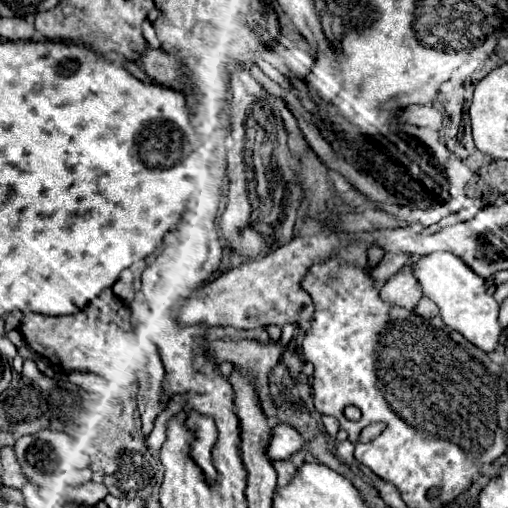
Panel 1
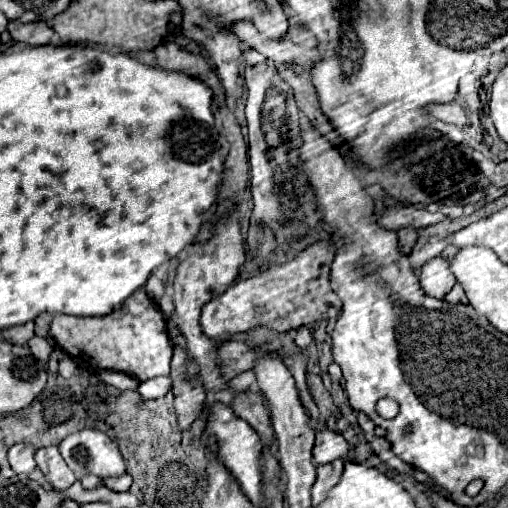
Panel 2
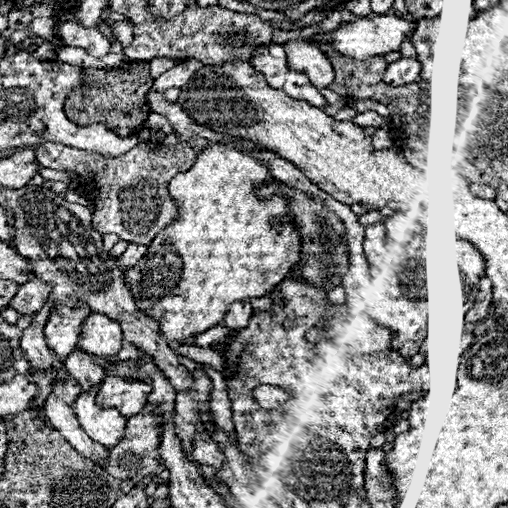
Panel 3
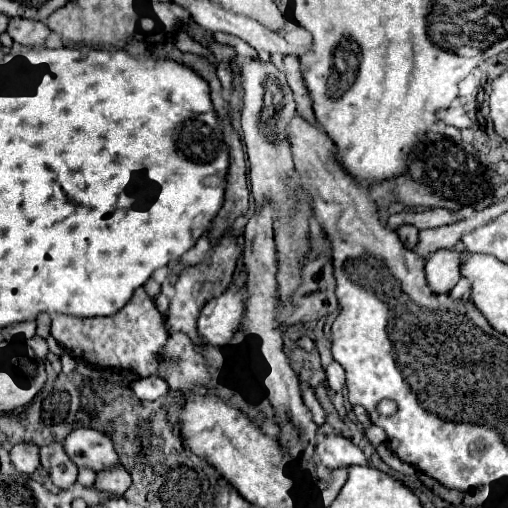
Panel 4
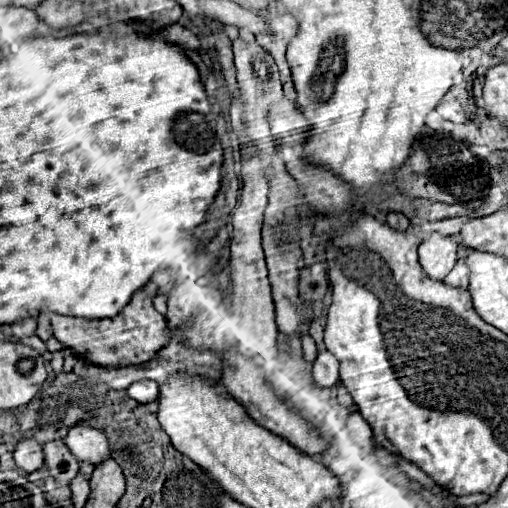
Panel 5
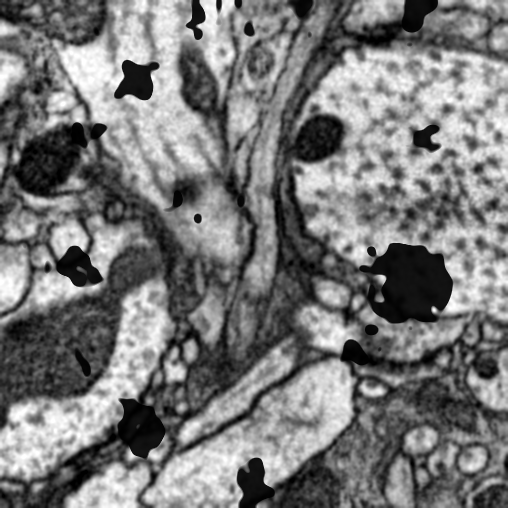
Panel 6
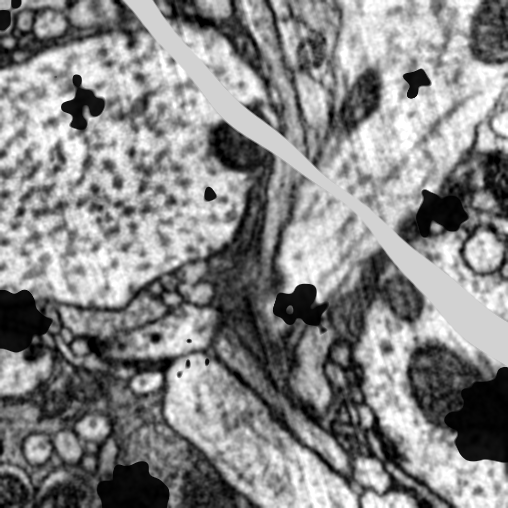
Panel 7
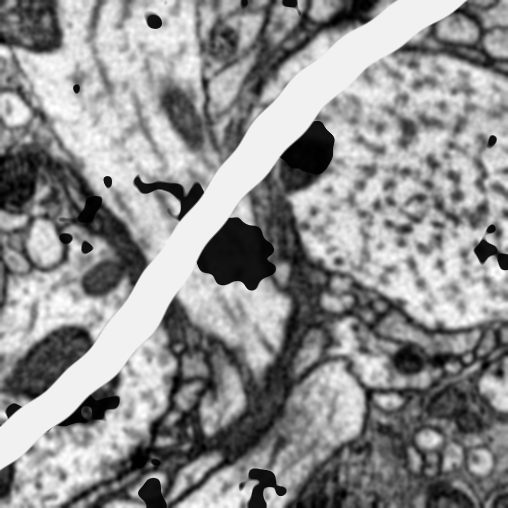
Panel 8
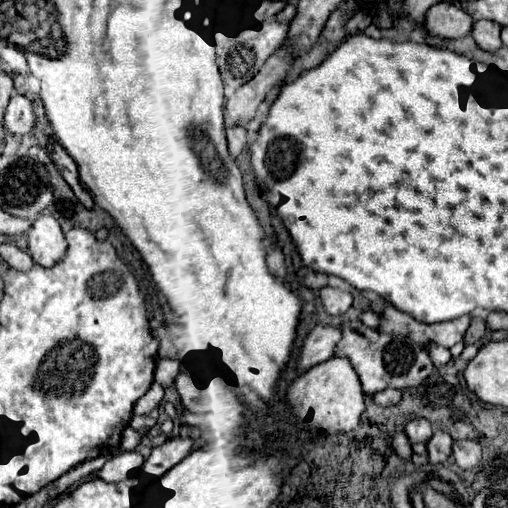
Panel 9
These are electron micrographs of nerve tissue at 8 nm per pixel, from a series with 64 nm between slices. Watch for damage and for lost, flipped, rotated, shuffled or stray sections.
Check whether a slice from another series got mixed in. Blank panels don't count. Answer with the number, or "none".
3

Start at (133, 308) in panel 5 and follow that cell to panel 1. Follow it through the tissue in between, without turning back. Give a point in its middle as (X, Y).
(100, 340)

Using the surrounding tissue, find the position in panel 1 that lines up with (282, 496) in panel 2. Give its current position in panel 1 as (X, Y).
(243, 494)

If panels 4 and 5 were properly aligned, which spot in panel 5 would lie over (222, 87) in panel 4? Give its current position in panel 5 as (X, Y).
(213, 77)

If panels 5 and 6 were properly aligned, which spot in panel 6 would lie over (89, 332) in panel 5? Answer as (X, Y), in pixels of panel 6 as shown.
(424, 333)

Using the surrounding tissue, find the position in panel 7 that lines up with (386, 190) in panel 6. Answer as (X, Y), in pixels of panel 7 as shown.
(151, 193)

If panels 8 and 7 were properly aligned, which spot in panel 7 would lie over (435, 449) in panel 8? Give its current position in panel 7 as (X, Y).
(88, 433)

